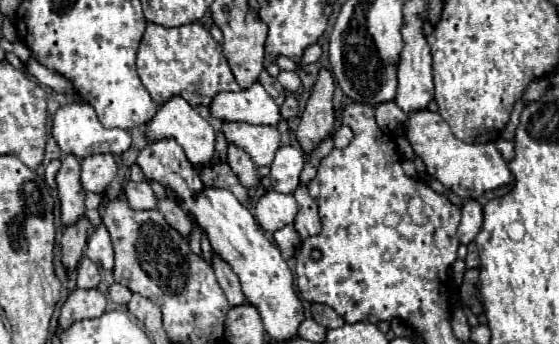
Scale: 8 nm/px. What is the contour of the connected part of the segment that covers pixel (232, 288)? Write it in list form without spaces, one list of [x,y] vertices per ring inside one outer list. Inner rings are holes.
[[[215,256],[213,260],[213,270],[215,270],[215,276],[217,276],[217,282],[221,286],[221,290],[225,292],[227,300],[229,300],[229,306],[243,306],[243,304],[249,304],[245,294],[241,292],[241,286],[239,286],[239,280],[235,276],[235,272],[229,268],[229,264],[225,264],[219,256]]]

